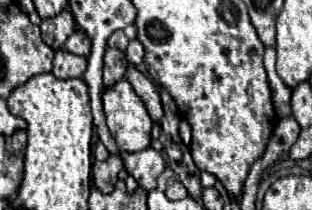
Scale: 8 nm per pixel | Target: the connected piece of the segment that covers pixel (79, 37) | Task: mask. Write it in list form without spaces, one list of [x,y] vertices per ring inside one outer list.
[[[77,30],[75,34],[71,34],[65,42],[65,48],[71,52],[71,54],[77,54],[77,56],[89,56],[91,54],[91,38],[83,32],[83,30]]]

